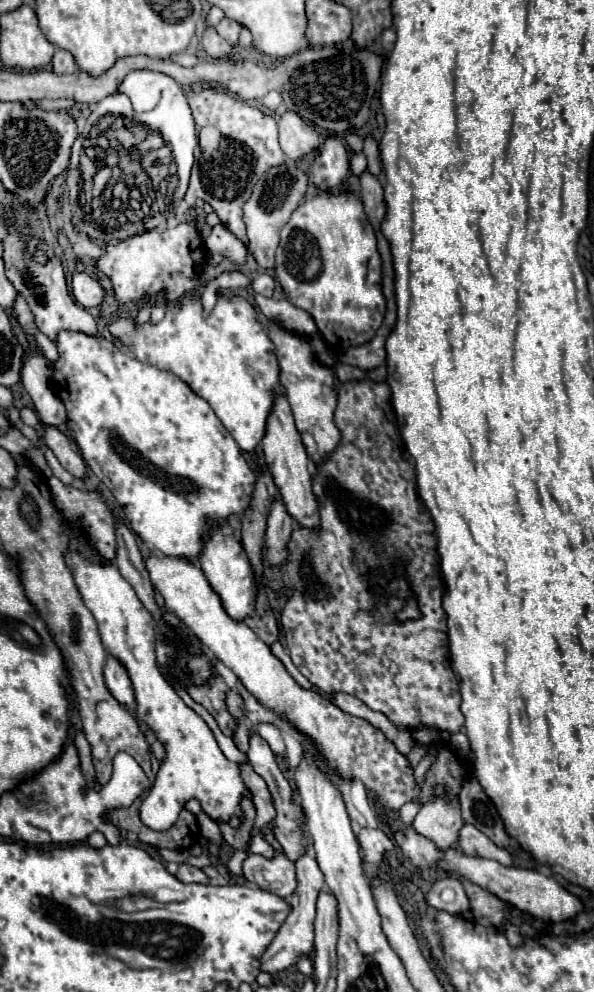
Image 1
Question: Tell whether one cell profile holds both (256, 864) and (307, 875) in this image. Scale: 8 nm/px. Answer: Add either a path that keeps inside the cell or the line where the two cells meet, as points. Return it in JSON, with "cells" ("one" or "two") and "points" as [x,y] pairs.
{"cells":"two","points":[[284,897],[292,895],[292,893],[297,889],[295,862]]}

